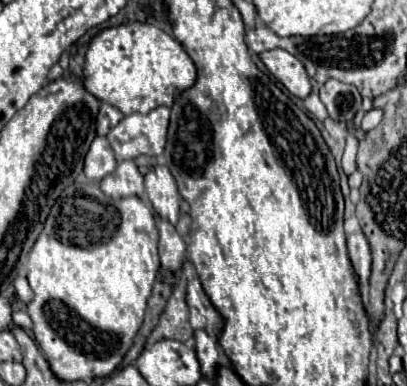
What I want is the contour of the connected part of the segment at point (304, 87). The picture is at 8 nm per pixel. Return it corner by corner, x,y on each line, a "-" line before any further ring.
275,48
275,50
263,52
261,60
269,73
273,74
293,96
297,96
297,98
309,96
309,92
311,92
309,76
307,76
303,64
293,54
289,54
287,50

